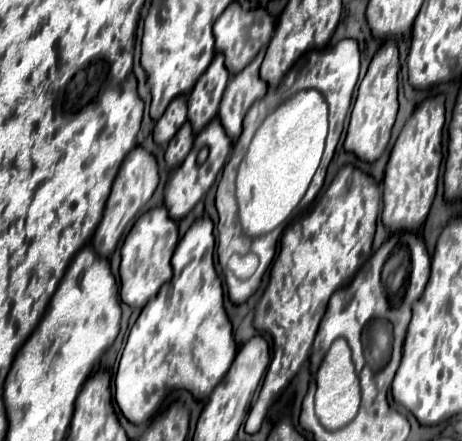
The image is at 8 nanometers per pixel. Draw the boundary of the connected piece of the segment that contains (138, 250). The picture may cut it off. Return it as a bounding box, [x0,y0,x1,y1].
[120,206,178,308]

